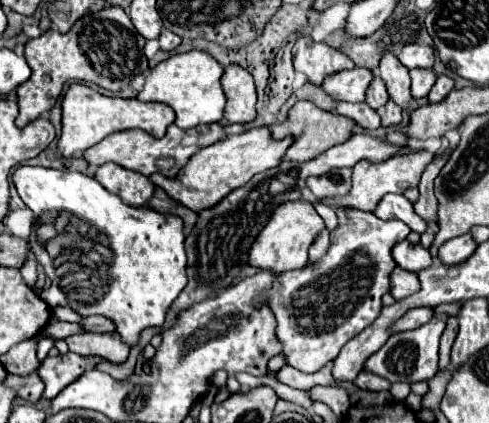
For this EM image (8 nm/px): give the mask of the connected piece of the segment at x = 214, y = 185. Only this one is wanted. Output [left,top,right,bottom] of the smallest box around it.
[149,126,293,212]

